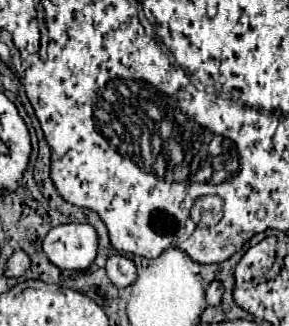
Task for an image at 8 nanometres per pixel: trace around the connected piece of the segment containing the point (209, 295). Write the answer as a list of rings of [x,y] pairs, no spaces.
[[[211,281],[207,285],[207,289],[205,289],[207,303],[213,305],[213,307],[217,307],[221,303],[221,297],[223,297],[223,285],[221,285],[221,281]]]

